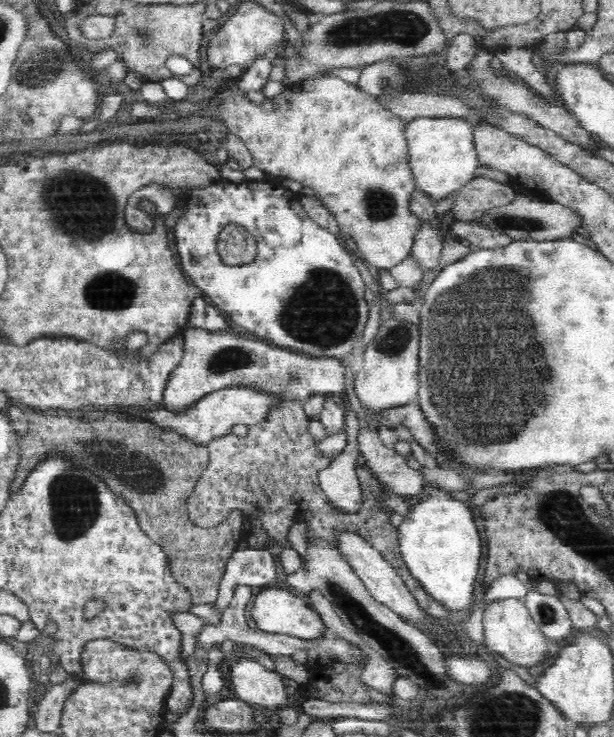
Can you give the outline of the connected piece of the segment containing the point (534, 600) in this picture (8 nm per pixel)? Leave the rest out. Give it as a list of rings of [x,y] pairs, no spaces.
[[[530,590],[523,598],[529,615],[540,630],[552,640],[568,640],[574,634],[574,625],[562,601],[554,596]]]

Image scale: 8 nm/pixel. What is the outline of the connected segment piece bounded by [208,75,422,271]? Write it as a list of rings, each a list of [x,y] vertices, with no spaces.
[[[322,75],[321,78],[310,78],[302,82],[300,86],[292,86],[292,88],[286,86],[279,95],[270,98],[266,97],[266,100],[262,104],[254,104],[254,101],[250,101],[244,93],[241,94],[239,92],[236,96],[232,95],[230,98],[222,100],[220,108],[208,110],[208,116],[210,118],[218,118],[218,120],[221,120],[227,126],[230,133],[241,138],[241,141],[247,146],[249,153],[253,156],[253,165],[256,168],[259,168],[264,173],[272,174],[272,176],[282,176],[282,178],[298,180],[304,187],[308,186],[308,188],[312,188],[315,192],[314,198],[319,200],[335,218],[340,220],[339,228],[342,228],[340,232],[342,234],[350,234],[350,240],[354,240],[351,245],[353,248],[358,248],[358,254],[372,270],[390,270],[392,266],[400,264],[402,260],[410,256],[412,246],[415,246],[416,234],[420,231],[422,219],[412,213],[408,207],[416,185],[413,180],[412,171],[409,168],[409,150],[404,134],[406,122],[397,114],[394,114],[382,106],[382,104],[376,102],[376,99],[370,98],[368,93],[362,93],[356,85],[348,84],[348,82],[336,76]]]

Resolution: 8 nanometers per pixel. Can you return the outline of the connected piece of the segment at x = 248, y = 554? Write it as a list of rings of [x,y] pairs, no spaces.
[[[236,550],[228,558],[223,579],[219,584],[219,595],[215,600],[216,611],[223,610],[230,604],[234,589],[240,584],[265,588],[278,578],[278,565],[268,550]]]

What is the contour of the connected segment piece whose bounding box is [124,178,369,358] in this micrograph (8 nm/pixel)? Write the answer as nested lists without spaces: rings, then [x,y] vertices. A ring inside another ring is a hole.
[[[220,178],[219,181],[214,181],[208,186],[192,187],[191,189],[184,189],[184,187],[176,187],[175,189],[168,189],[168,187],[162,187],[158,183],[150,183],[148,186],[142,187],[140,192],[134,192],[130,195],[128,202],[126,203],[124,214],[127,225],[134,229],[138,233],[150,233],[152,229],[152,220],[150,214],[142,211],[138,207],[140,200],[150,200],[156,206],[156,210],[159,214],[170,214],[174,208],[181,208],[181,215],[178,222],[174,225],[174,236],[176,236],[176,250],[178,250],[178,256],[180,256],[180,267],[183,274],[186,274],[192,284],[200,292],[206,294],[206,298],[212,300],[212,304],[218,311],[222,310],[224,314],[228,314],[230,323],[238,324],[242,328],[246,328],[246,333],[252,337],[258,338],[261,341],[266,342],[269,346],[277,348],[286,348],[291,352],[304,353],[314,358],[338,358],[344,355],[348,355],[353,349],[354,344],[362,338],[364,333],[364,326],[369,317],[369,304],[365,300],[366,286],[362,281],[358,268],[354,265],[354,261],[350,253],[344,249],[338,243],[336,235],[330,233],[327,229],[320,227],[315,221],[312,221],[302,205],[300,205],[299,195],[290,191],[286,187],[277,188],[269,184],[268,182],[262,182],[261,180],[244,179],[242,182],[234,183]],[[229,224],[239,224],[243,226],[249,233],[255,238],[257,244],[257,255],[252,262],[246,263],[244,266],[231,267],[224,263],[216,251],[216,242],[218,234],[222,232],[222,229]]]

